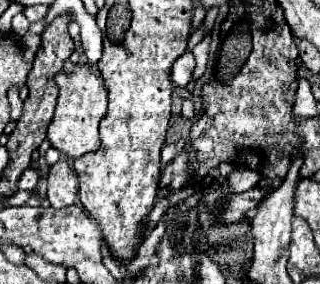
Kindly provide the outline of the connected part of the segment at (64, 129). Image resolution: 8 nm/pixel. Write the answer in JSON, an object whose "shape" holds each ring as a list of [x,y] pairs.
{"shape":[[[74,65],[72,73],[60,71],[56,73],[56,85],[58,85],[58,103],[54,117],[50,121],[46,139],[52,147],[66,153],[70,159],[78,159],[88,151],[100,149],[100,137],[98,137],[98,123],[106,115],[106,87],[104,79],[98,69],[86,67],[86,65]]]}

